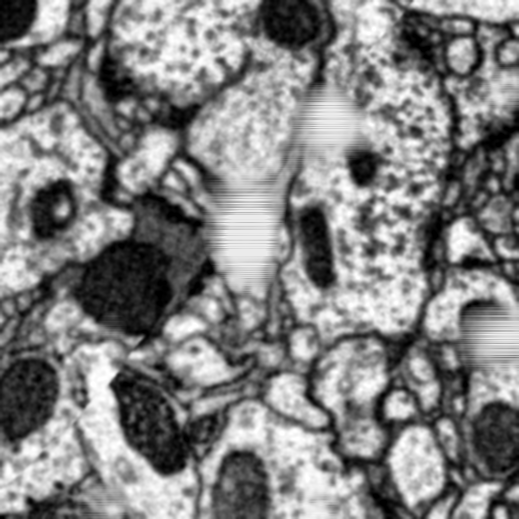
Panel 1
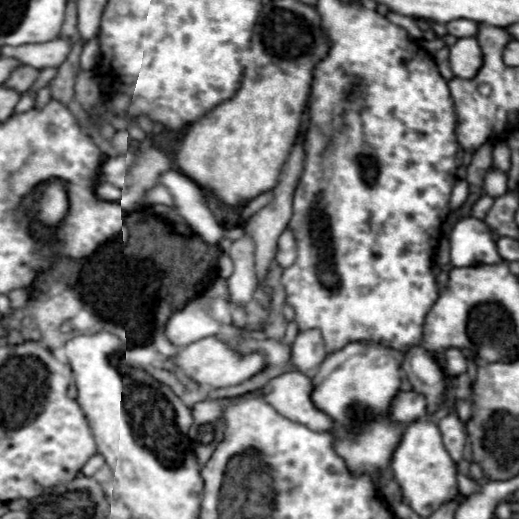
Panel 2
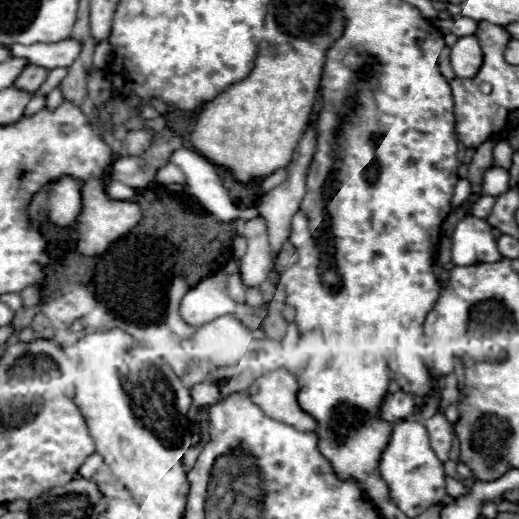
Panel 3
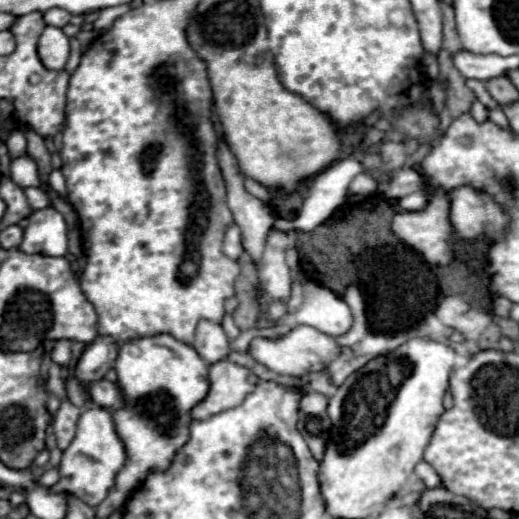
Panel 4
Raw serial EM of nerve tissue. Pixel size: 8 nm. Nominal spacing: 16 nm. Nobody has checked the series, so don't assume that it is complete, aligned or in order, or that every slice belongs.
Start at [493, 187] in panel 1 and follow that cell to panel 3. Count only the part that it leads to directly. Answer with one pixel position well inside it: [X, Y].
[496, 181]

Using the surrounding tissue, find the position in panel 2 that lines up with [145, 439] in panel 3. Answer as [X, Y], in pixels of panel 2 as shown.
[145, 458]

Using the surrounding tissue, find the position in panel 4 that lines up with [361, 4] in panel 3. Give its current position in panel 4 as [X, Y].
[170, 15]

